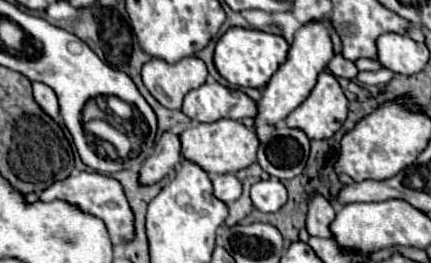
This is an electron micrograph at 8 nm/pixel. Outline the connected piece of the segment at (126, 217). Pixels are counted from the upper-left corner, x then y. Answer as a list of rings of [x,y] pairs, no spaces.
[[[83,171],[83,173],[77,173],[77,175],[69,175],[63,181],[55,181],[51,187],[47,187],[41,193],[41,201],[53,201],[53,199],[63,199],[63,201],[75,203],[83,211],[99,217],[107,225],[113,245],[125,243],[133,237],[133,211],[127,205],[121,183],[113,177],[109,177],[109,175],[101,175],[101,173],[95,173],[95,171]]]

